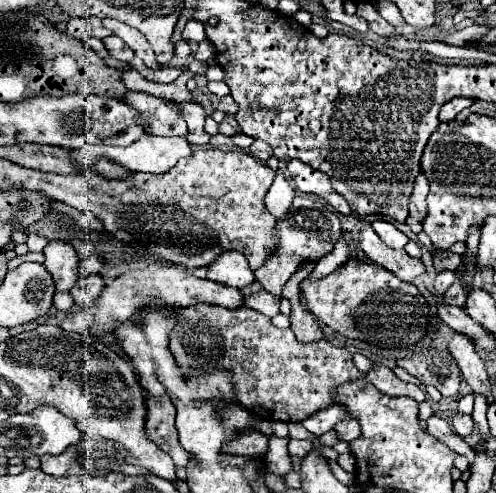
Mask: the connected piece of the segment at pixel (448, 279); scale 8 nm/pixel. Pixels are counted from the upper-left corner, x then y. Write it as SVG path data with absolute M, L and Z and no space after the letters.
M442 270L442 272L438 272L436 278L434 278L434 290L436 290L438 294L444 294L444 290L446 290L452 282L454 282L454 272L452 272L452 270Z

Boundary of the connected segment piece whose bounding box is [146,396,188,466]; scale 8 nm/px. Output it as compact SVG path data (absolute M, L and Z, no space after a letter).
M168 396L162 398L148 398L148 416L146 416L146 432L148 438L158 444L166 454L172 456L176 466L186 466L188 454L184 448L180 448L176 440L176 428L174 428L174 404L168 400Z

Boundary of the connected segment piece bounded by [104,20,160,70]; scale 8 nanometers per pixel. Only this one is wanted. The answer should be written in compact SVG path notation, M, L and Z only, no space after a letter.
M104 20L104 26L110 28L116 36L120 36L120 38L136 52L136 56L144 60L144 64L146 64L148 68L154 68L154 70L160 68L160 64L158 64L156 58L154 58L154 52L152 52L152 48L150 48L150 44L144 40L144 36L142 36L136 28L126 26L124 22L118 22L118 20Z

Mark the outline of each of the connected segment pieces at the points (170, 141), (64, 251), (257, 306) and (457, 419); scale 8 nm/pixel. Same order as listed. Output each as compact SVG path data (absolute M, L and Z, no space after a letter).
M146 136L136 140L134 144L126 146L126 148L118 148L118 146L86 146L82 150L74 150L72 158L74 162L80 166L82 172L90 172L92 166L96 164L98 158L108 158L116 164L122 164L124 168L128 168L130 172L150 172L150 174L164 174L168 172L180 158L188 158L192 156L192 146L188 144L186 138L160 138L160 136Z
M52 240L44 248L44 268L50 272L56 292L68 292L78 274L78 256L74 248L64 240Z
M262 290L262 292L258 292L258 294L252 294L252 296L248 296L246 298L246 304L244 306L248 306L248 308L254 308L254 310L258 310L258 312L262 312L264 316L276 316L280 310L280 300L274 296L274 294L270 294L270 292L266 292L266 290Z
M456 414L454 418L452 418L452 426L454 426L454 432L458 434L458 436L470 436L472 434L472 430L474 430L474 420L472 420L472 416L470 414Z

